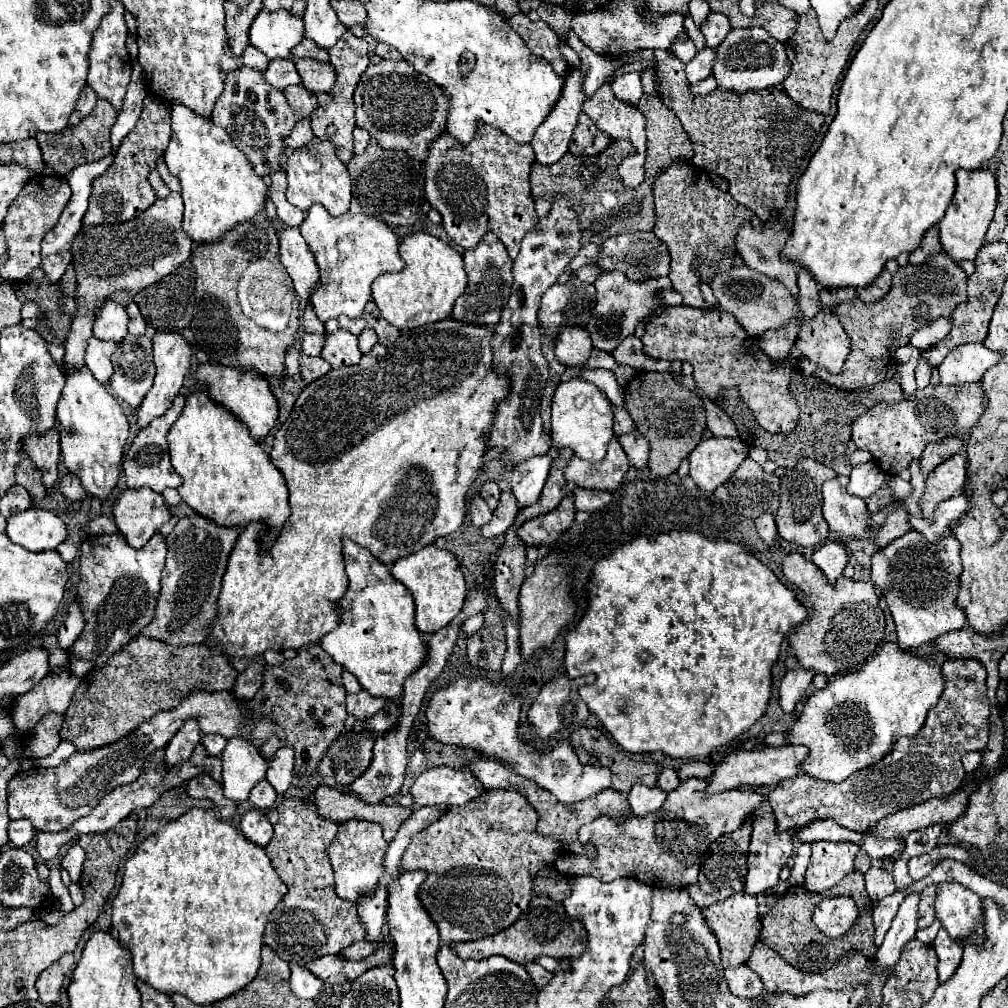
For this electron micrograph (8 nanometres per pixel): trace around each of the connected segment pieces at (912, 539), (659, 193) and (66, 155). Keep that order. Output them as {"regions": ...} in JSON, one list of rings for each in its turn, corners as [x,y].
{"regions":[[[[908,532],[872,556],[872,582],[882,592],[896,622],[898,646],[918,648],[944,632],[960,630],[966,614],[956,606],[960,576],[960,542],[950,534],[936,544],[926,542],[918,532]]],[[[674,162],[670,168],[666,168],[654,182],[654,200],[656,200],[656,226],[654,226],[654,234],[668,246],[670,250],[670,256],[672,256],[672,270],[670,270],[670,280],[672,280],[672,286],[674,290],[678,290],[682,296],[684,296],[684,304],[686,306],[692,306],[692,308],[700,308],[700,310],[710,310],[712,306],[708,302],[704,302],[702,294],[700,294],[700,288],[698,288],[698,282],[700,282],[700,272],[698,270],[692,270],[692,262],[698,260],[698,264],[704,264],[704,262],[718,262],[726,256],[736,256],[736,250],[734,250],[734,236],[740,228],[740,224],[744,224],[746,220],[752,220],[754,226],[760,224],[760,218],[744,208],[742,204],[738,204],[730,192],[722,192],[718,190],[712,182],[710,182],[710,176],[702,170],[702,168],[696,168],[696,166],[690,166],[690,164],[684,164],[684,162]]],[[[98,100],[92,114],[86,116],[84,120],[80,120],[80,124],[76,124],[74,128],[66,128],[64,132],[56,132],[56,134],[40,132],[40,136],[36,136],[36,140],[40,144],[44,162],[50,168],[54,168],[60,176],[66,176],[78,164],[90,164],[90,162],[102,160],[104,156],[114,152],[112,144],[110,144],[110,128],[114,126],[114,122],[116,122],[116,110],[112,108],[112,104],[104,104],[104,100]]]]}

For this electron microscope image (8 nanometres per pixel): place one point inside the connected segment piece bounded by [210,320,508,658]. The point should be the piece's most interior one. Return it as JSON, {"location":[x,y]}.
{"location":[349,451]}

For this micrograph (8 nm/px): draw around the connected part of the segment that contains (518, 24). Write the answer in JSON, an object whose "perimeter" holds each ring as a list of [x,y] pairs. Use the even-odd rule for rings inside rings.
{"perimeter":[[[515,14],[514,16],[503,18],[512,26],[514,32],[520,34],[520,38],[526,42],[530,52],[538,58],[544,58],[552,64],[554,72],[563,76],[568,70],[568,62],[564,60],[560,48],[558,48],[558,36],[556,32],[542,20],[532,22],[526,14]]]}

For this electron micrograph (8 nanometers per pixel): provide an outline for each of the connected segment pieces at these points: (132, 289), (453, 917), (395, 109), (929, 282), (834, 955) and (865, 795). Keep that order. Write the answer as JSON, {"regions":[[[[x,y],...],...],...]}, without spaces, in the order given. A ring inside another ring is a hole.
{"regions":[[[[172,192],[166,198],[156,200],[148,210],[140,216],[122,222],[122,224],[106,224],[106,226],[82,226],[72,242],[72,268],[76,272],[76,314],[70,322],[70,334],[66,336],[64,348],[64,368],[84,366],[84,348],[88,336],[92,334],[92,320],[100,304],[116,294],[118,290],[126,290],[130,294],[138,294],[144,288],[156,284],[164,276],[172,274],[176,266],[192,256],[192,240],[180,228],[182,220],[182,200],[178,192]]],[[[486,790],[476,800],[470,800],[464,806],[452,806],[438,822],[430,824],[422,832],[410,838],[408,848],[402,854],[400,870],[414,872],[424,870],[428,876],[420,884],[420,902],[428,910],[430,918],[434,920],[440,940],[450,944],[456,940],[480,940],[484,936],[492,936],[502,932],[504,928],[512,926],[520,914],[528,908],[532,900],[532,886],[536,874],[556,856],[563,853],[582,854],[588,858],[596,855],[592,843],[580,844],[572,842],[568,848],[550,836],[542,836],[536,832],[538,814],[528,804],[528,800],[518,792],[504,792],[504,790]]],[[[380,60],[378,64],[370,64],[364,76],[360,78],[356,90],[354,90],[354,104],[356,104],[356,124],[364,130],[370,132],[370,136],[382,146],[382,148],[392,148],[392,150],[406,150],[412,158],[418,158],[424,162],[428,156],[428,146],[430,142],[440,136],[446,128],[446,116],[448,116],[448,96],[444,96],[444,90],[426,76],[420,76],[408,62],[390,62],[390,60]]],[[[940,252],[922,266],[914,264],[900,266],[900,270],[892,276],[892,286],[888,294],[882,300],[872,304],[866,304],[862,300],[842,302],[834,308],[834,312],[838,320],[842,320],[842,326],[852,340],[852,350],[860,350],[866,356],[890,356],[896,368],[896,358],[892,356],[896,348],[908,342],[910,334],[916,332],[918,328],[942,316],[950,316],[952,310],[964,300],[966,300],[966,272],[960,268],[958,262]],[[894,332],[900,334],[898,340],[890,340]]],[[[860,872],[846,874],[844,880],[832,888],[832,894],[854,898],[854,902],[860,910],[860,916],[858,916],[858,920],[854,922],[854,926],[848,934],[838,936],[838,938],[830,938],[830,936],[822,934],[810,920],[810,916],[812,916],[812,896],[814,894],[808,892],[804,886],[790,886],[788,892],[762,918],[762,942],[768,948],[776,950],[788,964],[792,964],[794,968],[798,968],[802,972],[824,972],[844,952],[850,952],[850,950],[858,950],[858,952],[874,958],[878,948],[874,944],[874,922],[872,922],[872,912],[868,908],[870,898],[868,898],[866,888],[864,888],[864,876]]],[[[952,658],[942,664],[944,668],[944,678],[946,678],[946,688],[938,700],[938,704],[928,712],[928,718],[920,732],[912,738],[900,738],[896,742],[896,748],[878,764],[872,764],[870,768],[864,768],[864,772],[852,774],[848,780],[840,784],[828,784],[828,782],[818,782],[812,780],[808,774],[798,774],[792,780],[782,780],[768,796],[770,796],[770,806],[772,806],[772,816],[776,818],[778,830],[790,830],[808,824],[808,820],[814,820],[816,816],[820,818],[832,818],[836,824],[864,832],[878,820],[910,808],[914,804],[920,804],[930,798],[940,798],[950,792],[956,792],[962,786],[962,780],[966,776],[962,768],[962,756],[970,750],[982,752],[988,744],[988,734],[990,734],[990,700],[986,696],[986,670],[984,666],[974,660],[974,658]]]]}

